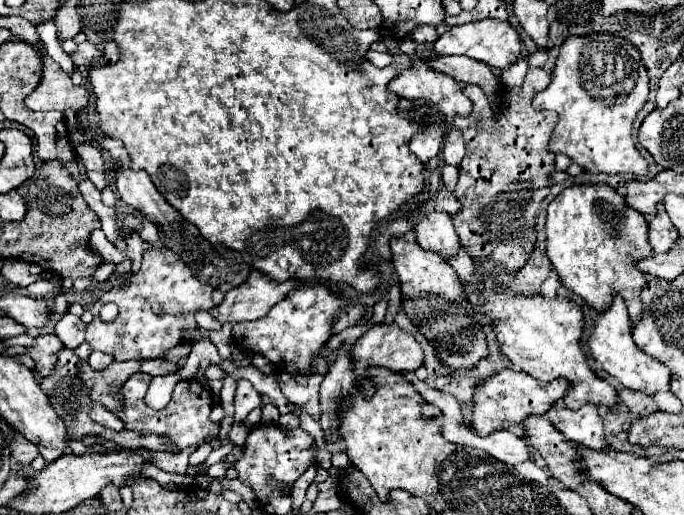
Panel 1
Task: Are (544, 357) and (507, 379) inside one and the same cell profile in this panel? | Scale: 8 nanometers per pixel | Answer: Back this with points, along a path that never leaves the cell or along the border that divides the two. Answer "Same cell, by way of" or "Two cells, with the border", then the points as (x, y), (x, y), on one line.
Two cells, with the border (513, 369), (515, 371), (524, 371), (531, 375), (531, 377), (544, 382), (554, 381), (558, 378), (567, 379), (570, 387), (565, 398), (562, 400)

